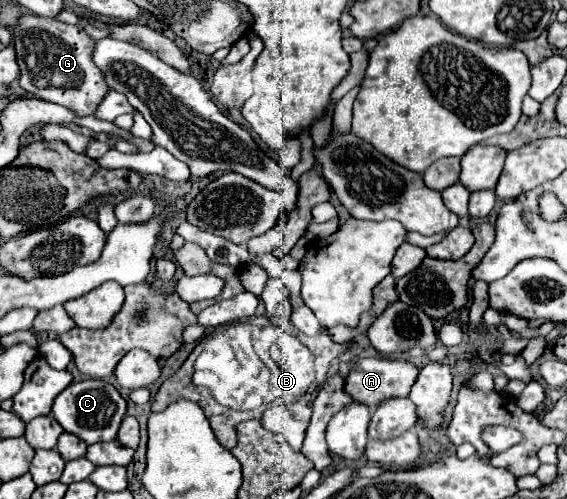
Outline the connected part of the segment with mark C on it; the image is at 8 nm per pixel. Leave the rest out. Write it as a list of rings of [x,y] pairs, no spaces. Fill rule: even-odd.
[[[105,380],[73,382],[69,384],[69,388],[65,388],[65,392],[61,392],[55,398],[53,404],[53,418],[61,424],[61,428],[69,434],[79,436],[87,444],[113,440],[125,418],[125,412],[127,412],[127,402],[121,398],[117,388]]]

